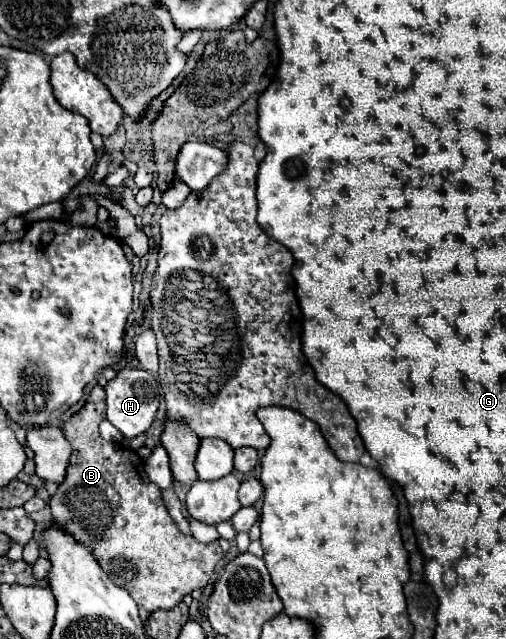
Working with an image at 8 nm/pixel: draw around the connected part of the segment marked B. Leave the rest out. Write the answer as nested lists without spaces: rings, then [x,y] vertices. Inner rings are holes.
[[[96,384],[86,404],[62,424],[62,432],[72,446],[72,456],[66,468],[66,480],[58,486],[58,522],[62,522],[62,530],[72,534],[74,540],[92,548],[96,562],[104,564],[104,572],[110,580],[128,590],[140,608],[146,608],[148,612],[158,608],[170,610],[178,606],[186,594],[208,584],[214,566],[224,558],[224,552],[218,542],[202,544],[192,536],[182,534],[162,502],[160,488],[156,488],[156,484],[148,486],[148,476],[136,452],[100,438],[98,426],[106,418],[104,398],[104,388]]]

